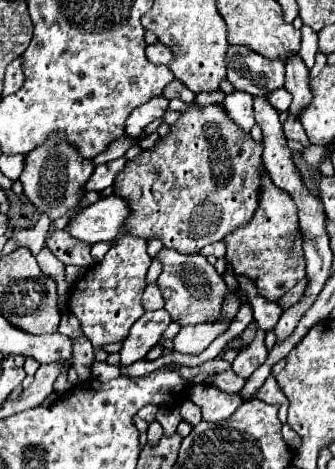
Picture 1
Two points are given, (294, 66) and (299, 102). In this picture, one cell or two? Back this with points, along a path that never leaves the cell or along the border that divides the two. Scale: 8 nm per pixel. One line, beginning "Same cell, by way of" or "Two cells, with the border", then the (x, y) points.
Same cell, by way of (299, 91)

